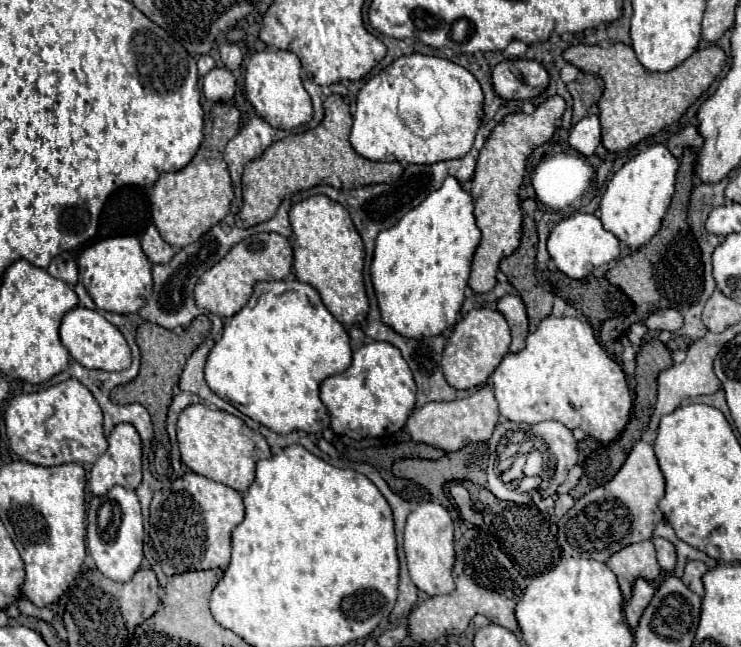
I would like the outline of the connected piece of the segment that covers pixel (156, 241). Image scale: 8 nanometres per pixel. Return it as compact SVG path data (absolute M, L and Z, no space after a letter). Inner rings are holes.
M149 226L147 232L143 234L141 238L141 246L143 246L143 252L147 254L147 258L153 262L153 264L165 264L173 258L175 250L159 236L159 230L157 226Z

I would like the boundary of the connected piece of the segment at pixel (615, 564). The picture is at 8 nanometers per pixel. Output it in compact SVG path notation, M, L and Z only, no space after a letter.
M643 540L621 548L607 560L607 566L615 572L625 600L629 600L637 578L645 578L653 582L661 574L661 566L657 564L657 556L651 540Z

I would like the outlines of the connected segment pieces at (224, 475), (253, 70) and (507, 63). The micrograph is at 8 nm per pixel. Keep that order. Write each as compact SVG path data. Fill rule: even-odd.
M203 404L187 406L181 412L177 422L177 440L181 448L181 460L195 474L207 476L237 492L249 490L249 486L255 480L255 464L261 458L271 456L271 448L265 442L265 438L257 432L257 442L255 442L255 432L241 418L223 410L211 410Z
M270 46L251 56L245 68L245 96L261 114L261 118L273 128L291 130L301 124L307 124L313 116L311 96L303 88L301 80L301 60L297 58L297 54L287 50Z
M503 60L493 68L493 88L505 100L527 100L549 86L549 74L537 60Z

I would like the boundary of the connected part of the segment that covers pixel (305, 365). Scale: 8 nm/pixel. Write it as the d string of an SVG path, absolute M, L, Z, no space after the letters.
M299 280L257 282L247 306L225 322L223 336L215 342L205 364L205 380L209 388L241 414L267 426L277 434L303 430L319 434L329 428L329 414L319 398L319 386L325 378L345 372L351 364L349 334L325 308L319 292Z

